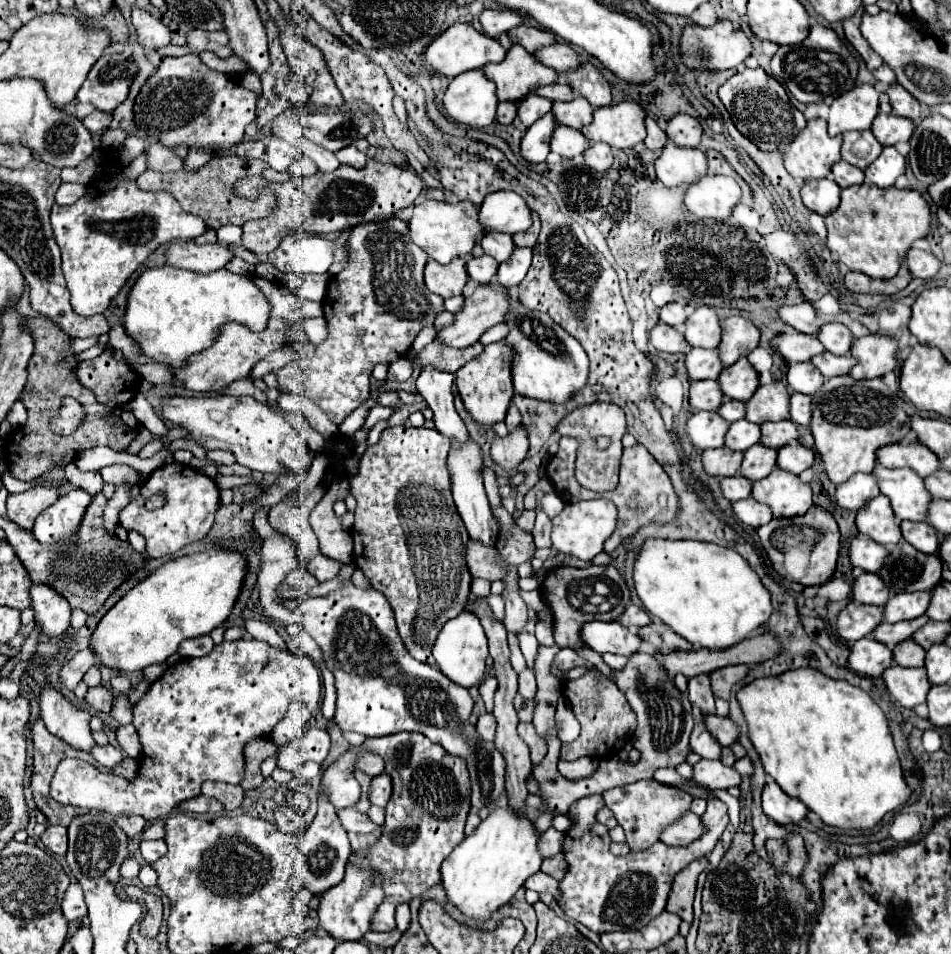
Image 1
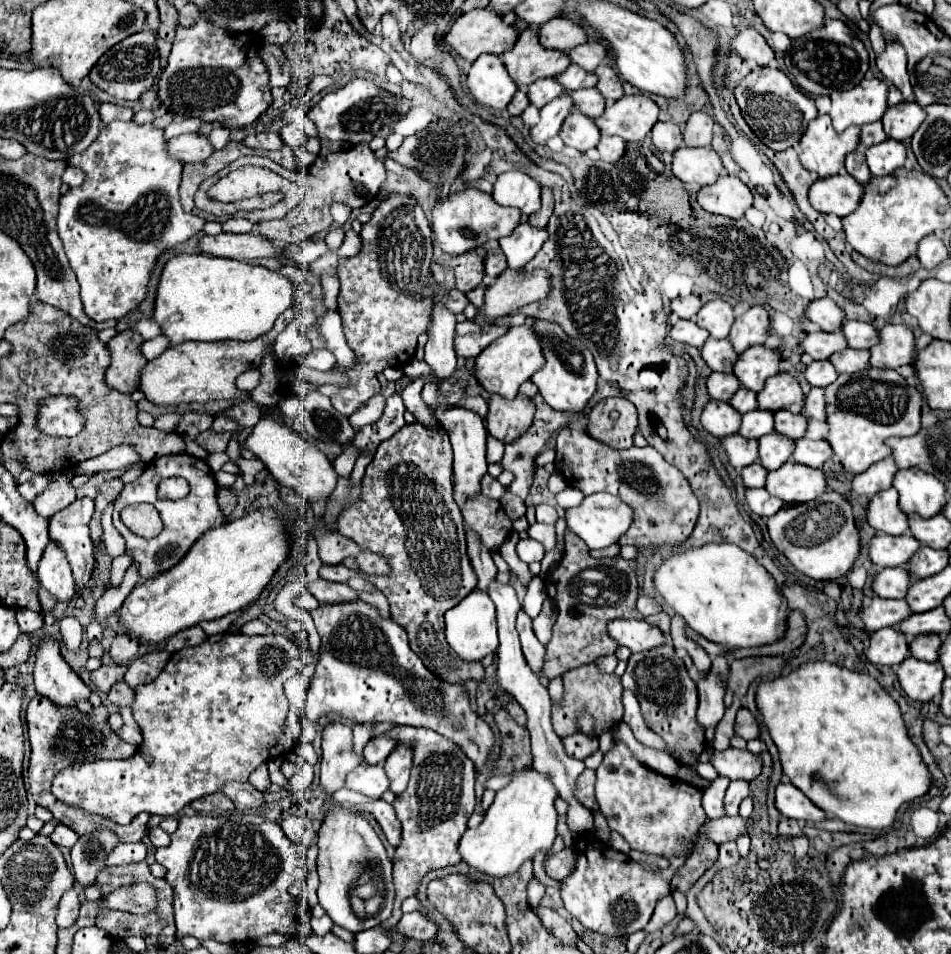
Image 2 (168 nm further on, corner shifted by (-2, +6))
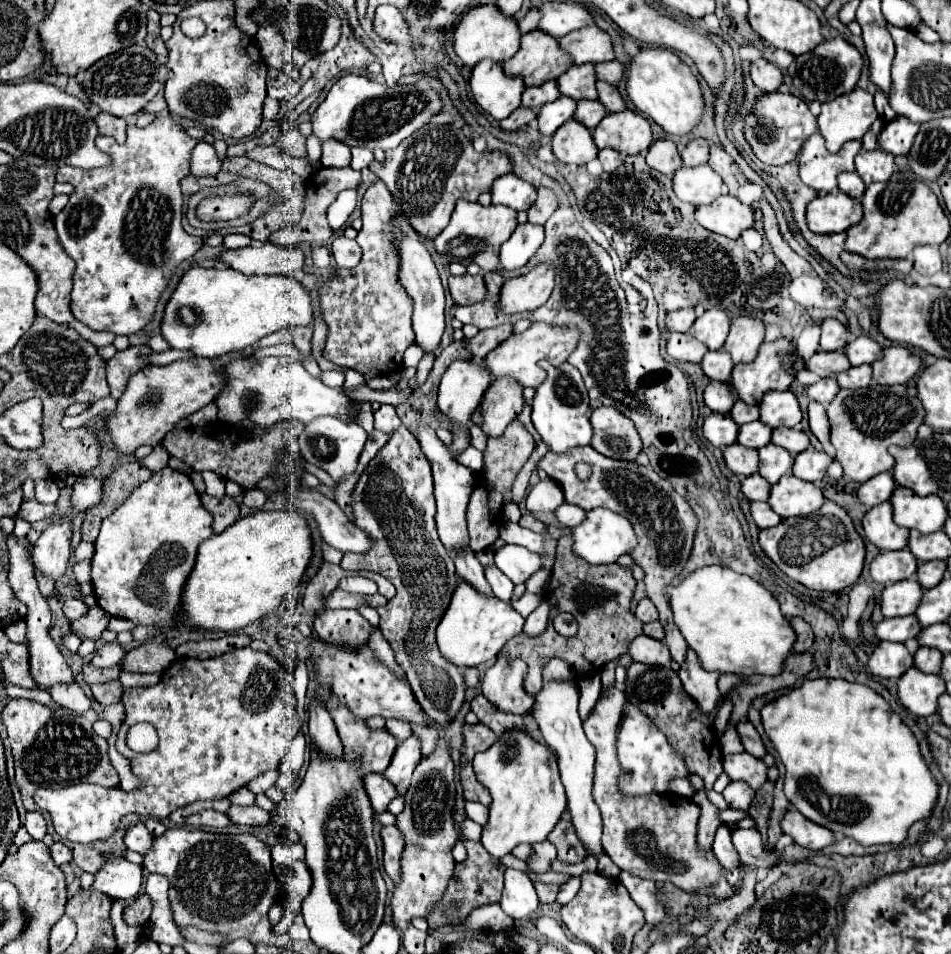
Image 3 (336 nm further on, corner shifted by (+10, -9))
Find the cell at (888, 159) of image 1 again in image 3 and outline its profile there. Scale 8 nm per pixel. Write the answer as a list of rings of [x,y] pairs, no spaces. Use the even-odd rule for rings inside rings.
[[[881,148],[861,150],[855,158],[855,166],[867,186],[873,182],[885,182],[893,174],[893,156]]]

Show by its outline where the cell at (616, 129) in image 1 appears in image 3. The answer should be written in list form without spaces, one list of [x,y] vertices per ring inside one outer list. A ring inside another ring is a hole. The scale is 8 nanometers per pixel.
[[[623,110],[607,114],[593,130],[593,140],[599,148],[615,148],[625,156],[635,156],[651,146],[653,134],[649,120],[643,114]]]

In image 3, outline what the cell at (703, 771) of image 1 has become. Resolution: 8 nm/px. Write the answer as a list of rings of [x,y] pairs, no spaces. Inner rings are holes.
[[[747,752],[725,756],[723,770],[731,780],[745,780],[753,790],[759,790],[767,780],[767,764]]]

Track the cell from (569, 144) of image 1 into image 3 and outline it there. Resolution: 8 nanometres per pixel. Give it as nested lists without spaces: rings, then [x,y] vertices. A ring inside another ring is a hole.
[[[575,118],[567,120],[567,124],[563,124],[563,128],[553,134],[551,144],[557,160],[567,164],[587,164],[599,154],[591,132]]]

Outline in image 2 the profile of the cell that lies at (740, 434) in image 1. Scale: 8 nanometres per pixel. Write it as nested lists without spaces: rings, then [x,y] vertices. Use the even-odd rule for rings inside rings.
[[[749,411],[743,415],[739,435],[747,439],[759,439],[773,431],[773,413],[771,411]]]

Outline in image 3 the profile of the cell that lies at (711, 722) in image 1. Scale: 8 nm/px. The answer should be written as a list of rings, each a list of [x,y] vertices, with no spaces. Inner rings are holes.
[[[741,722],[737,724],[737,732],[743,740],[743,746],[745,746],[745,752],[753,754],[755,758],[763,758],[767,754],[767,748],[759,736],[759,732],[755,730],[755,726],[751,722]]]

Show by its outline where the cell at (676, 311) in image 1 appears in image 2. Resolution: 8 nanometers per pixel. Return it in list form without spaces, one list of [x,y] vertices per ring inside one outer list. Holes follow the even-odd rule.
[[[694,294],[675,298],[670,304],[672,313],[677,314],[679,318],[684,320],[694,320],[702,306],[700,296]]]

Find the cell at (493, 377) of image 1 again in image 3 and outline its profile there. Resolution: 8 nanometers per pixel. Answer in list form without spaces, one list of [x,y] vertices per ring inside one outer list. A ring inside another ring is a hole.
[[[533,322],[525,332],[509,336],[503,344],[499,344],[499,348],[495,348],[491,354],[487,354],[485,362],[491,370],[493,380],[499,376],[511,376],[511,378],[519,380],[519,384],[523,384],[523,386],[537,388],[547,378],[547,372],[537,362],[549,360],[555,368],[561,366],[571,356],[571,352],[577,348],[579,338],[581,338],[581,330],[577,326],[553,326],[553,324],[545,324],[545,322]]]

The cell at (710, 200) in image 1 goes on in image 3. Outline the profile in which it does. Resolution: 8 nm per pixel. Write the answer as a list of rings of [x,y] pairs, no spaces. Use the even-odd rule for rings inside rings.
[[[719,196],[713,204],[699,206],[695,212],[699,224],[711,232],[737,240],[743,230],[755,226],[755,210],[733,196]]]

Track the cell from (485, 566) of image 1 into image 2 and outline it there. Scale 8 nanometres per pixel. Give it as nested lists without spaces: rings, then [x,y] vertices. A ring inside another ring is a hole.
[[[475,497],[475,501],[467,501],[461,509],[465,525],[477,533],[481,545],[493,555],[501,549],[505,543],[509,531],[511,531],[511,519],[503,513],[503,507],[499,501],[493,501],[489,497]]]

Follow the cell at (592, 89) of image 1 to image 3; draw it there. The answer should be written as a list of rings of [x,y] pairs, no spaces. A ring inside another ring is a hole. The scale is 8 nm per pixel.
[[[597,82],[597,92],[599,92],[599,100],[607,106],[609,112],[621,112],[627,108],[621,92],[617,90],[617,86],[611,86],[609,82]]]

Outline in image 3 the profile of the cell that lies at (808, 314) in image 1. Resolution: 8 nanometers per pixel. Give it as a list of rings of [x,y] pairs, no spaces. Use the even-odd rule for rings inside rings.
[[[825,318],[821,324],[821,348],[843,350],[849,342],[849,330],[835,318]]]

